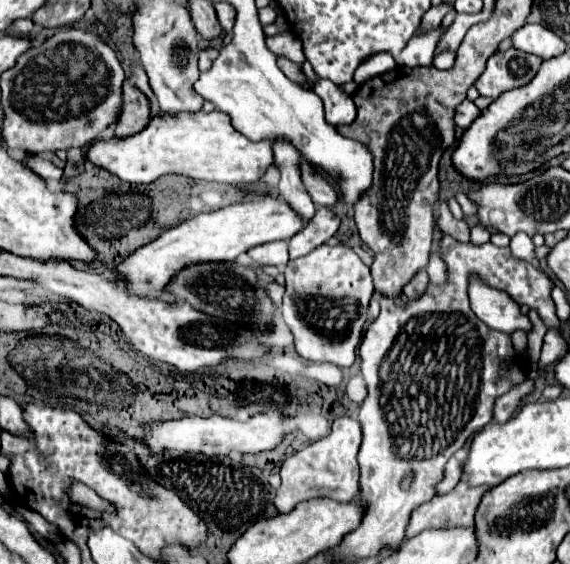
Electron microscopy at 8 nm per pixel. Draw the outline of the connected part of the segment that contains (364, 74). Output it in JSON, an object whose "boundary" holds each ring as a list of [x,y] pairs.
{"boundary":[[[382,53],[382,55],[374,55],[374,59],[366,59],[366,63],[362,63],[362,67],[358,67],[356,71],[356,83],[364,83],[376,75],[382,75],[390,69],[394,69],[396,63],[392,61],[390,53]]]}

